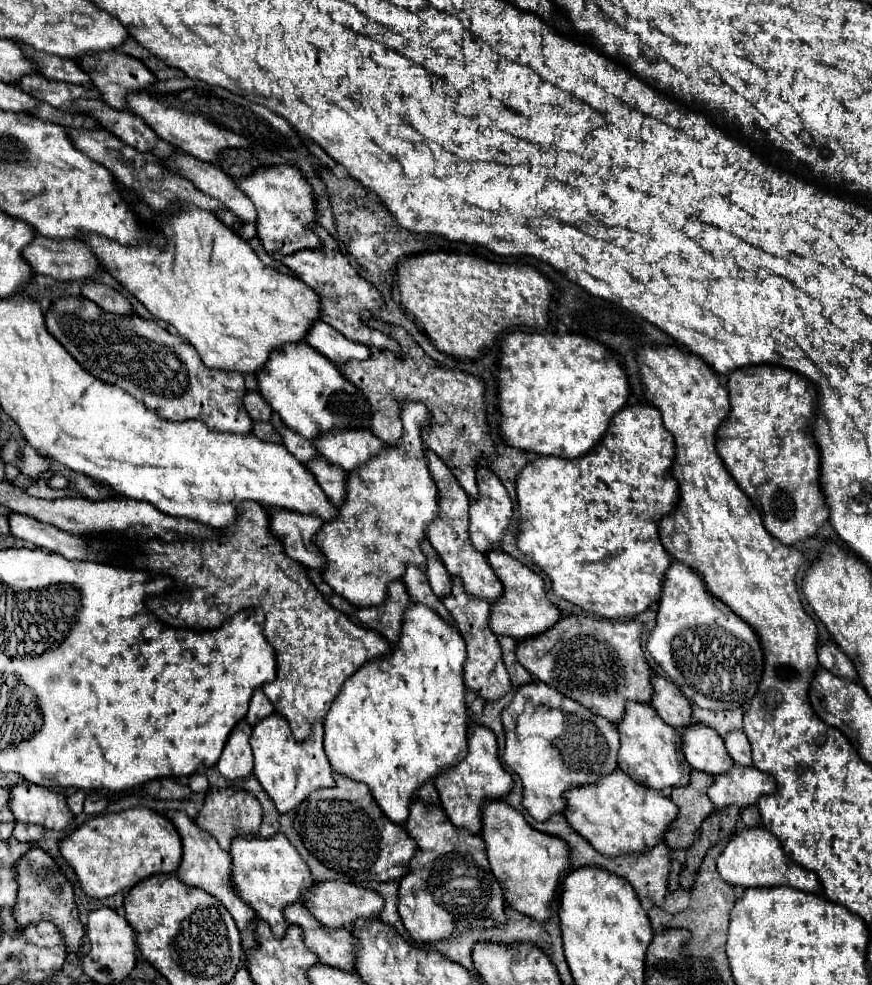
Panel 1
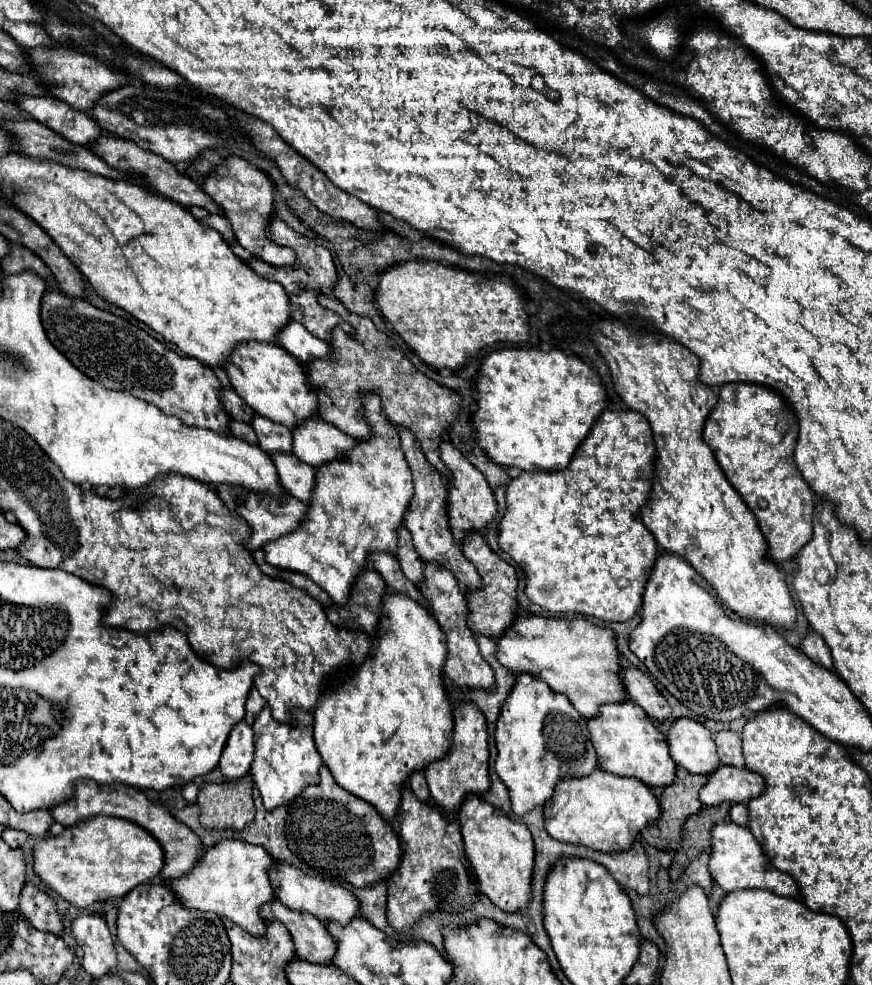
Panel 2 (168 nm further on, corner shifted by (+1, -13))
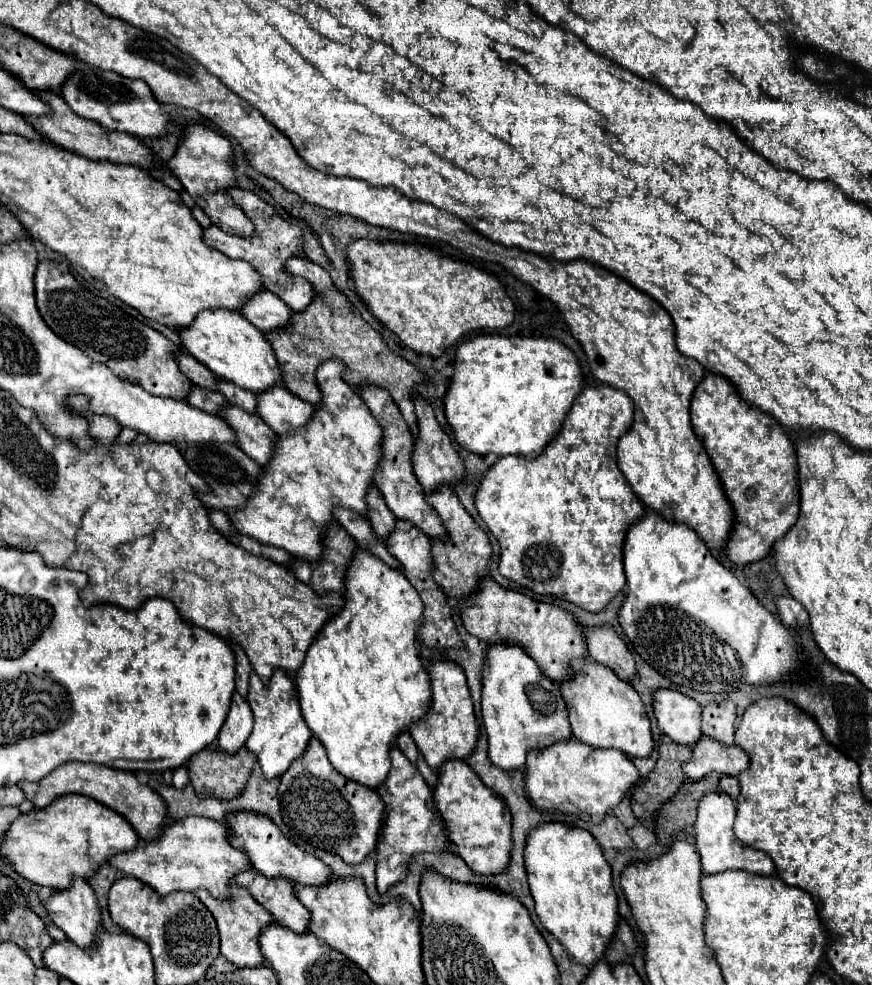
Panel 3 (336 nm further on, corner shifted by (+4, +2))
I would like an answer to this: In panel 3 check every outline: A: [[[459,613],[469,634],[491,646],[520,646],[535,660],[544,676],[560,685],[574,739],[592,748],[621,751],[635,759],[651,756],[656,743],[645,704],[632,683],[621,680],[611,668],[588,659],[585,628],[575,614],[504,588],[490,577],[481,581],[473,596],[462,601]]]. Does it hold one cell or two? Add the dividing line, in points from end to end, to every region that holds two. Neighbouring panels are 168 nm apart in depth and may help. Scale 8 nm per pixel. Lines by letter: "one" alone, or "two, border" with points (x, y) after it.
A: two, border (587, 659), (576, 659), (571, 664), (574, 678), (559, 684)

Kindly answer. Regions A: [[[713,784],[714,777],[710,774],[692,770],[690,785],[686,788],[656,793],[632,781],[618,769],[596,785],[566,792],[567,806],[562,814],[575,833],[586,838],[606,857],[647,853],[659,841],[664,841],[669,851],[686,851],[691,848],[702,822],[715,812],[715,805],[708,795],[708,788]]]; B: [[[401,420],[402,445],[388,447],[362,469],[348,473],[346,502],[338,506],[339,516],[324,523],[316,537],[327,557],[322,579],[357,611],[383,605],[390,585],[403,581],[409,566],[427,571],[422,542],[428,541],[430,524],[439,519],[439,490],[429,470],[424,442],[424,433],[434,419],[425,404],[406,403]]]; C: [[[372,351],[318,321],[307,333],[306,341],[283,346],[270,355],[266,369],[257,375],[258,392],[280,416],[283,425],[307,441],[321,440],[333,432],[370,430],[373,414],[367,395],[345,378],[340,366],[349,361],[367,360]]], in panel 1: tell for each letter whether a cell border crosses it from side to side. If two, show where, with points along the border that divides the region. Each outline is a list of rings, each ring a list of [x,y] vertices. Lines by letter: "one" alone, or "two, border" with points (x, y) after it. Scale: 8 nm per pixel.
A: two, border (668, 793), (677, 812), (664, 834), (664, 840)
B: one
C: two, border (306, 340), (312, 347), (339, 366)

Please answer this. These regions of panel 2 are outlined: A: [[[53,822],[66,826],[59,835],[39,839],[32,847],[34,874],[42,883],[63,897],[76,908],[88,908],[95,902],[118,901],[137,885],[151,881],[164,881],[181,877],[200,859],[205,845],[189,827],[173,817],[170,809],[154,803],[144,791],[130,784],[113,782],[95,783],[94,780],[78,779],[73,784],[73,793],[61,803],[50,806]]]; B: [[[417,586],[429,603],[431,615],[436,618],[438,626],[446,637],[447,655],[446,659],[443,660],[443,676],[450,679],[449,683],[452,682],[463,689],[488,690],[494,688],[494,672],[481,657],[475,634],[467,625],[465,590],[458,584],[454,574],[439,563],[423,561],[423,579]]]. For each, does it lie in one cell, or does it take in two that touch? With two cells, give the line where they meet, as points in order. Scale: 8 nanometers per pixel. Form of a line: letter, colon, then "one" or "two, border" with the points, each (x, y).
A: two, border (66, 827), (96, 814), (134, 822), (161, 848), (162, 866), (158, 878)
B: one

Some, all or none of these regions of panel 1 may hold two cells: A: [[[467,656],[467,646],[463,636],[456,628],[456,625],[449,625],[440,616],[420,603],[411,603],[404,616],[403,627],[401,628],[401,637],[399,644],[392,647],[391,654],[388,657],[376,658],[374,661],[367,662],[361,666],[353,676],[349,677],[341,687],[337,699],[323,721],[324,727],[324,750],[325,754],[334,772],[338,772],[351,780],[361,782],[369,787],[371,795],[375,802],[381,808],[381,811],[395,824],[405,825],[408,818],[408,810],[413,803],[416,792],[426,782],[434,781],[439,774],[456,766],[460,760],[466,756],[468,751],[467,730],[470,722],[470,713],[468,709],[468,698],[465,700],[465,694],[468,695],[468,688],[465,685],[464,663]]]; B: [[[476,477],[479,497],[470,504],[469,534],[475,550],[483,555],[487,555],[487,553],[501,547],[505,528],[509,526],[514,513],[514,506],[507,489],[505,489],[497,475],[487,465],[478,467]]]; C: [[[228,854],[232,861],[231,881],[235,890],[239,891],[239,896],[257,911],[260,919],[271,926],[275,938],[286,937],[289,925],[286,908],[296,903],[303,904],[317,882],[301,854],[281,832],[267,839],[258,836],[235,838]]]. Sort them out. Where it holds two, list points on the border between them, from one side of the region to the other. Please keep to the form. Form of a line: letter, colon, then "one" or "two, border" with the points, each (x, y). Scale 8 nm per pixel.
A: one
B: one
C: one

